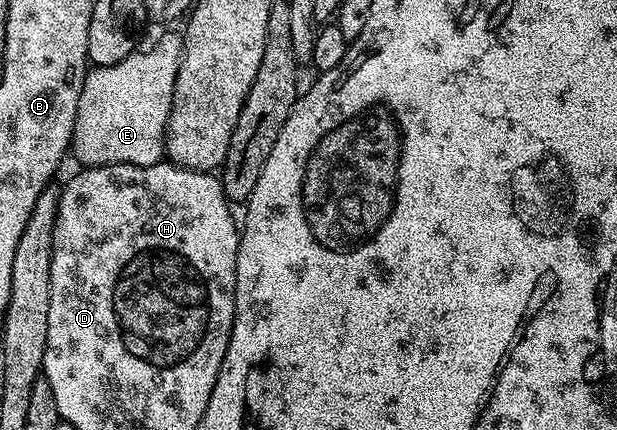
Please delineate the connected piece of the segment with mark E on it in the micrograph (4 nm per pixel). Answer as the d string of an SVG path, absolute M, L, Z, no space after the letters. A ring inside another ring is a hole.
M177 34L166 35L155 47L150 47L147 51L135 49L131 55L124 57L124 61L116 65L87 70L80 89L80 101L76 105L74 135L70 138L72 155L82 162L83 168L102 167L105 163L131 163L147 167L163 162L166 122L172 109L176 73L181 60L181 38Z

